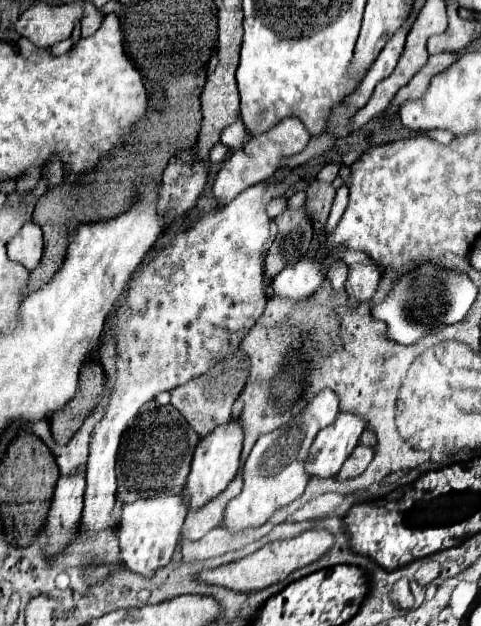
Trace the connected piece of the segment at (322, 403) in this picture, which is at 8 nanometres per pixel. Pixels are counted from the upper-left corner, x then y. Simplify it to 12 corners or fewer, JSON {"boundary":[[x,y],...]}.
{"boundary":[[324,390],[260,436],[222,526],[244,532],[304,492],[316,434],[338,416]]}

